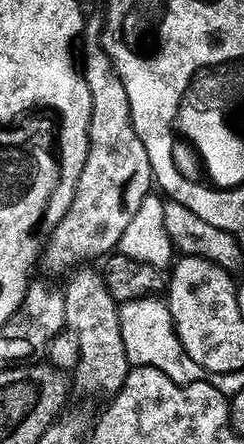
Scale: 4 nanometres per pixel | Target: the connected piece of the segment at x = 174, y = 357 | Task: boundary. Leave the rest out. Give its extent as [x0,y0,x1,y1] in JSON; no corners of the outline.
[119,295,204,384]

